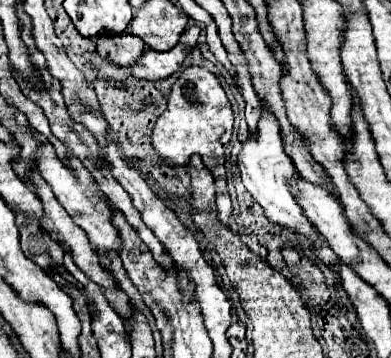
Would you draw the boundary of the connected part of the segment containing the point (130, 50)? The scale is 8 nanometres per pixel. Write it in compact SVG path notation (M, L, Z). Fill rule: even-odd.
M123 33L123 37L99 37L97 41L99 55L123 67L131 67L131 63L143 55L143 49L143 41L139 41L139 37L131 37L129 33Z

